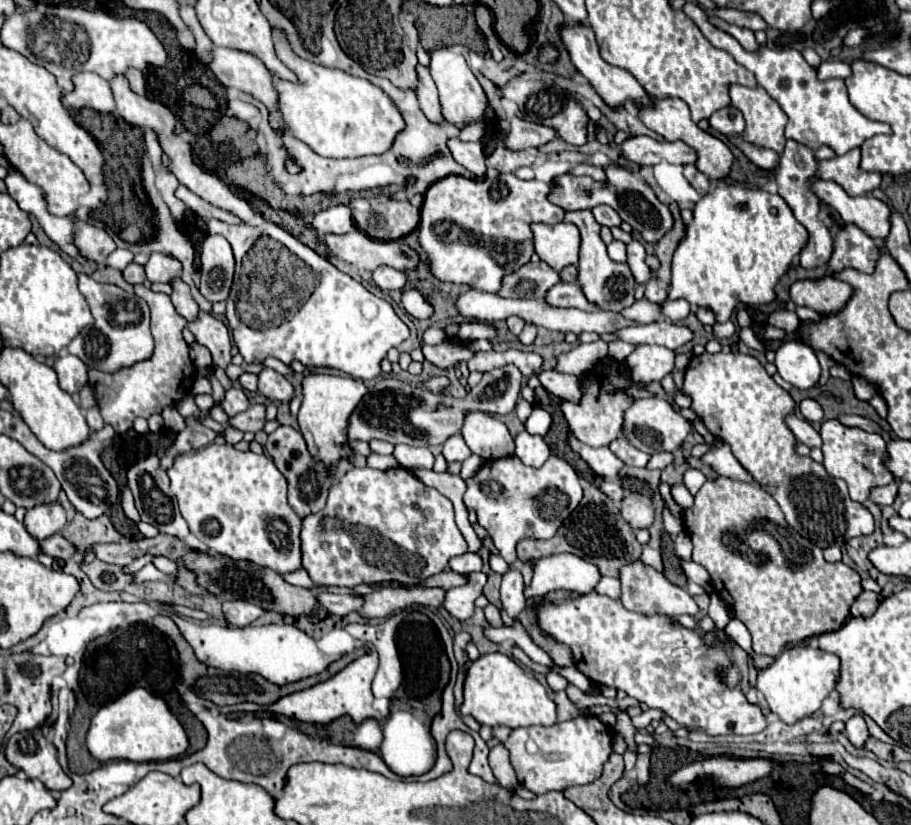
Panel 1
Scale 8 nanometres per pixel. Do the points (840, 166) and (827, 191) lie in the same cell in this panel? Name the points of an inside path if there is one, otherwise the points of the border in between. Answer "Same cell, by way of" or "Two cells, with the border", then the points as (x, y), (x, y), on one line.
Two cells, with the border (818, 176), (822, 180), (836, 182), (836, 184), (839, 184), (846, 191), (846, 194), (848, 194), (848, 196), (854, 197), (870, 194)

